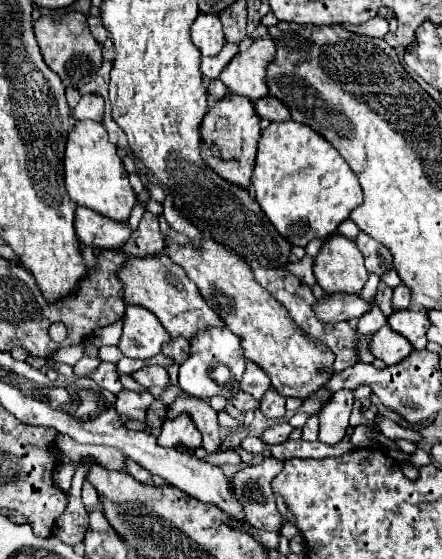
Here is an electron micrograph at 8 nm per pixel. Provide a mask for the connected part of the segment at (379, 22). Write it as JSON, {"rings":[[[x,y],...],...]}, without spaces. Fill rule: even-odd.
{"rings":[[[372,18],[366,24],[358,24],[358,26],[344,24],[344,28],[346,30],[352,30],[354,34],[370,36],[370,38],[384,38],[388,34],[388,22],[384,18]]]}

